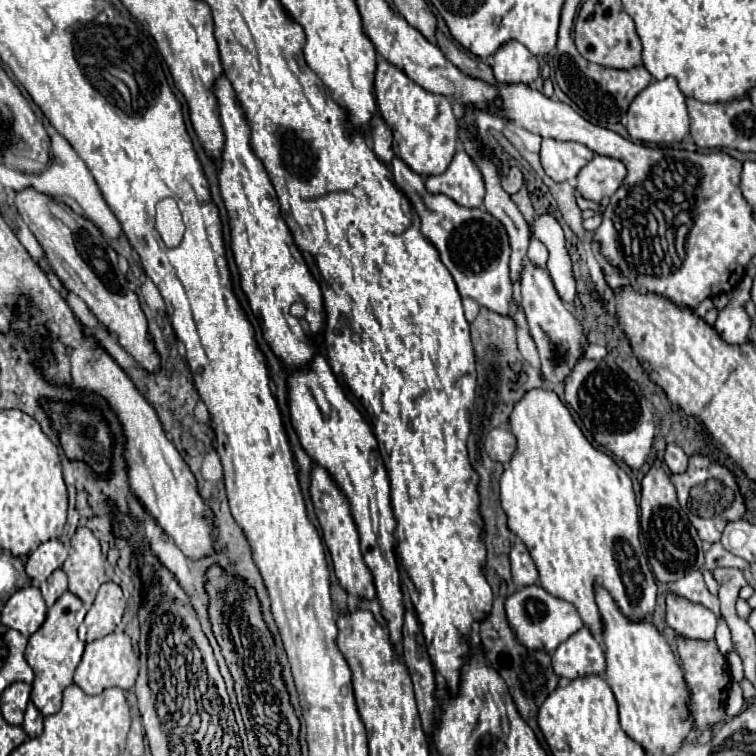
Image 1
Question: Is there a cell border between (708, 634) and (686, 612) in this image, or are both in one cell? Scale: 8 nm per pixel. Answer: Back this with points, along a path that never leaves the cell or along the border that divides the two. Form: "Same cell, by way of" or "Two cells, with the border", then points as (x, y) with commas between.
Same cell, by way of (696, 625)

